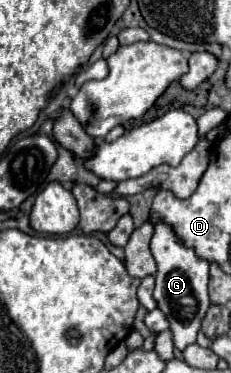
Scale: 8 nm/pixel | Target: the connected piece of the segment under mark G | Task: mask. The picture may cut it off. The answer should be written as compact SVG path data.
M166 223L154 225L154 237L152 237L152 255L158 263L156 271L156 287L154 287L154 301L158 303L158 309L166 313L166 319L170 323L170 331L174 337L174 347L184 349L190 343L196 343L196 335L200 331L202 319L210 307L208 299L208 261L198 259L194 249L184 247L176 241L174 231Z

